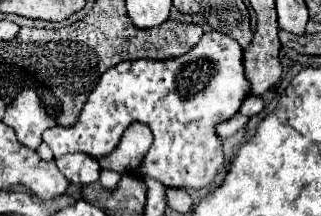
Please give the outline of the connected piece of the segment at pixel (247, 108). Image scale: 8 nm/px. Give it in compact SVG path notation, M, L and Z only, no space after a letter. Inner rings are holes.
M252 94L250 98L246 98L246 100L242 102L242 106L240 106L240 112L242 112L242 114L246 114L246 116L254 116L254 114L258 114L262 108L264 108L264 102L262 102L262 98Z

